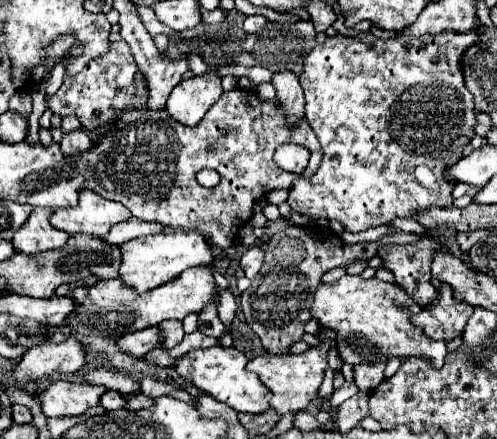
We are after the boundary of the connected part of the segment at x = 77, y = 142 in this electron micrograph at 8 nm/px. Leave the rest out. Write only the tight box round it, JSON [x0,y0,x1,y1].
[60,130,94,158]

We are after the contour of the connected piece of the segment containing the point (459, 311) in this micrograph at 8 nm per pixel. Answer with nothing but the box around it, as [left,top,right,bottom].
[410,284,472,340]

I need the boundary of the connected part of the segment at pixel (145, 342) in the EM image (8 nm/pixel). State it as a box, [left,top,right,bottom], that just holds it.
[118,328,160,358]

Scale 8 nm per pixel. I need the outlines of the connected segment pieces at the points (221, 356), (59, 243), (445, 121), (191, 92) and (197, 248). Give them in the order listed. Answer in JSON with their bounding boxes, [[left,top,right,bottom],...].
[[174,346,270,414],[12,208,68,254],[288,30,478,232],[166,74,222,126],[120,230,214,292]]

